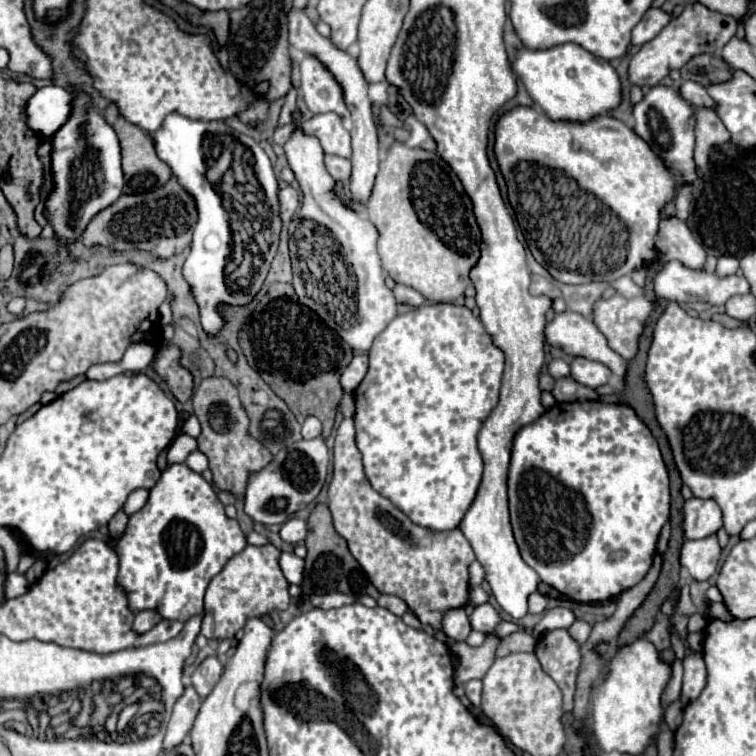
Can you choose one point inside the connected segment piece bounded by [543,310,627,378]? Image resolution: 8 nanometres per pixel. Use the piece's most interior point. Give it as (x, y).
(575, 335)

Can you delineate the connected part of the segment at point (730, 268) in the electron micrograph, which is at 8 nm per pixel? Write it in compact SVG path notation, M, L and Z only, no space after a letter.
M721 256L719 262L717 262L717 268L715 268L715 276L723 278L723 276L731 276L739 270L739 260L733 258L733 256Z

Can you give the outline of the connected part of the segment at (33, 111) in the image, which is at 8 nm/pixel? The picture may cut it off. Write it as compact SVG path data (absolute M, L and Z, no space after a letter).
M53 84L43 86L25 108L27 124L45 138L51 138L69 120L69 114L73 110L71 102L73 94L69 90Z

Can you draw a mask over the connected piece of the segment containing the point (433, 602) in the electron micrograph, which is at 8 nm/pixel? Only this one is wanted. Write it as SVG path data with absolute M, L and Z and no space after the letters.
M341 422L335 436L333 450L333 480L329 484L329 510L333 514L335 530L347 540L353 558L367 572L371 584L383 594L395 594L407 602L407 606L421 618L421 622L441 628L441 616L449 608L465 606L469 600L469 564L475 560L471 544L463 536L459 528L449 532L435 532L429 528L421 528L413 524L399 508L395 508L389 500L385 500L377 490L371 488L361 462L361 452L355 442L355 426L353 422Z

